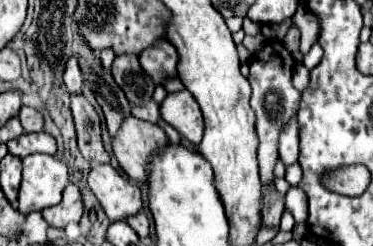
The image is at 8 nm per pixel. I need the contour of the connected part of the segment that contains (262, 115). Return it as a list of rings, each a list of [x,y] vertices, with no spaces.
[[[269,41],[263,47],[263,51],[257,53],[251,61],[251,73],[249,73],[249,83],[253,87],[251,107],[257,115],[257,121],[255,121],[255,129],[259,135],[257,157],[259,157],[261,183],[265,189],[269,185],[273,185],[273,179],[275,179],[273,169],[275,169],[277,159],[279,159],[279,133],[281,133],[283,125],[287,125],[287,121],[291,121],[291,117],[297,113],[299,101],[301,101],[301,93],[291,83],[293,65],[295,65],[295,61],[281,41]]]

